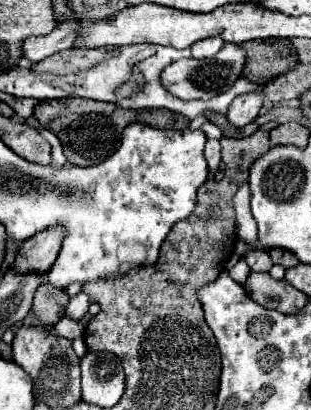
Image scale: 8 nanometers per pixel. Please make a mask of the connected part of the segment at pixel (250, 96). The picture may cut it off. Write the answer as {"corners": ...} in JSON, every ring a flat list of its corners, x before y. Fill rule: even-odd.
{"corners":[[253,91,253,93,245,93,245,95,239,95,233,99,233,103,229,105,229,111,227,111,227,119,233,127,241,129,245,127,247,123,255,121,257,115,259,115,259,109,261,109,261,103,263,103,263,95]]}

